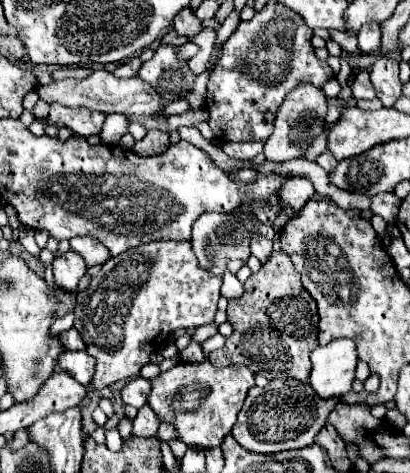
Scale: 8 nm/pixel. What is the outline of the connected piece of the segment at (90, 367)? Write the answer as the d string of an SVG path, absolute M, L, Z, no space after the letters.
M64 352L58 360L58 370L70 372L80 384L88 386L96 372L96 360L88 352Z

